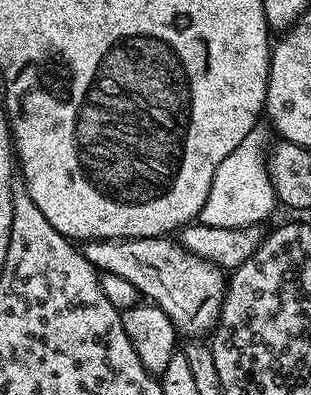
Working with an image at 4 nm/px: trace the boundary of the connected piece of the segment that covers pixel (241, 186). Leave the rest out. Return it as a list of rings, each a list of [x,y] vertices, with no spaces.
[[[256,129],[220,161],[216,177],[212,177],[212,189],[208,201],[204,201],[200,221],[204,225],[219,226],[221,229],[257,228],[276,208],[272,181],[266,168],[268,138],[262,129]]]

